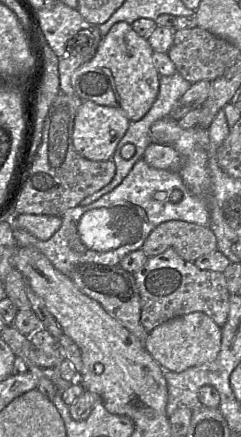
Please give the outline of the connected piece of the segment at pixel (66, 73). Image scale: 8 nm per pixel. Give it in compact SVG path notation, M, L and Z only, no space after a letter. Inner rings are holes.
M90 25L90 27L84 30L91 32L91 43L84 47L81 52L71 52L68 54L65 51L64 56L59 58L60 91L67 95L76 94L72 85L72 75L80 66L94 57L102 38L98 25Z

